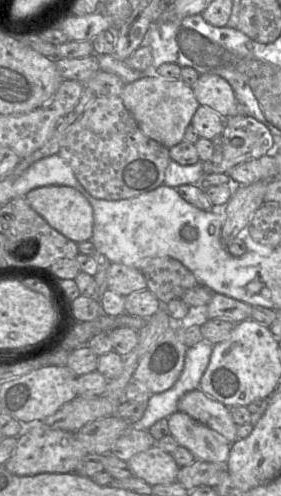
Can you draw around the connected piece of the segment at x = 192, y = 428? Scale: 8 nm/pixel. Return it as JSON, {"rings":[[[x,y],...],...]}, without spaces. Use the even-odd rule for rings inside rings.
{"rings":[[[181,411],[174,412],[167,420],[170,434],[175,437],[181,446],[189,449],[196,459],[225,465],[232,444],[226,438]]]}

